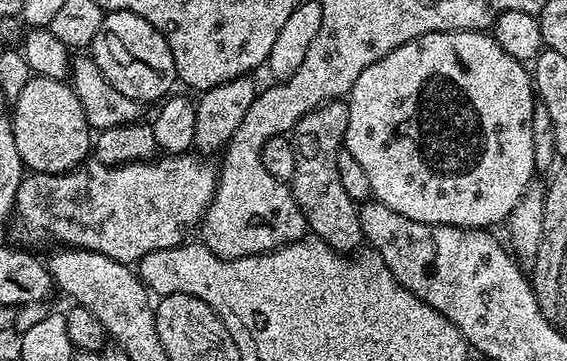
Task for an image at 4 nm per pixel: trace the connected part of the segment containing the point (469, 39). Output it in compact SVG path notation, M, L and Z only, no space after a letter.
M484 31L479 32L428 32L419 38L415 38L411 42L407 42L403 46L399 46L395 50L391 50L391 54L387 54L383 58L379 58L379 62L375 62L371 66L367 66L367 70L363 70L363 74L359 74L359 78L355 78L355 86L347 97L349 106L349 121L347 122L347 130L345 131L344 148L349 151L355 158L355 162L359 162L359 166L363 166L363 171L367 173L367 182L371 182L371 190L373 196L380 200L382 204L391 206L397 214L403 214L405 218L411 218L415 222L423 222L424 224L450 224L456 228L484 228L488 229L489 224L497 224L508 221L509 215L515 210L517 203L524 198L526 192L530 191L531 184L529 179L535 176L532 156L532 114L535 105L535 85L531 79L531 72L522 61L511 58L511 54L507 54L494 42L492 35L486 34Z

